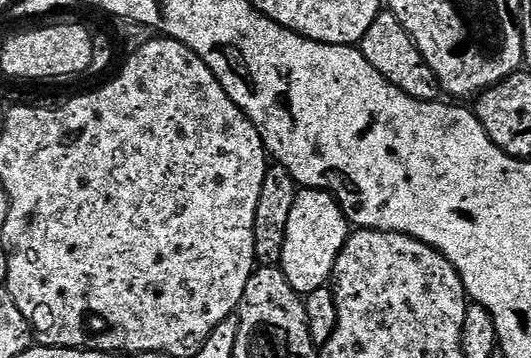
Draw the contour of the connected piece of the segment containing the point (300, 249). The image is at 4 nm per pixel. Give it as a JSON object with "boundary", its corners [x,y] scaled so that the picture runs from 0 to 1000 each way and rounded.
{"boundary":[[[565,528],[544,592],[544,626],[537,626],[537,670],[524,740],[537,782],[544,782],[544,804],[567,827],[610,807],[625,785],[635,715],[642,715],[642,693],[653,676],[655,651],[653,606],[625,542],[616,531]]]}

